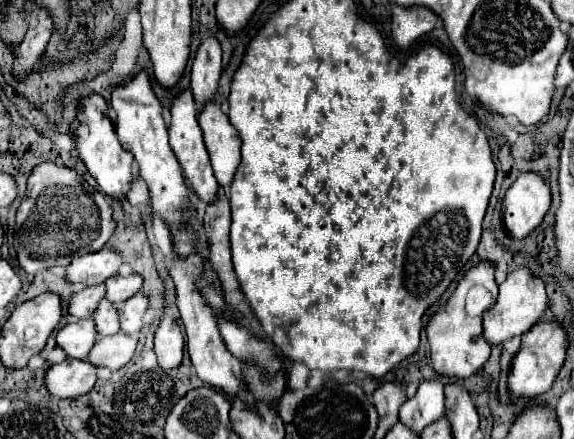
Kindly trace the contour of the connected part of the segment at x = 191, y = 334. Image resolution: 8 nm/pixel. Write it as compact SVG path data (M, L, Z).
M172 257L172 279L176 283L176 305L180 309L182 315L182 323L186 327L186 345L188 345L188 355L190 361L198 373L198 377L210 385L216 387L224 393L228 393L230 397L238 397L242 399L246 405L252 405L256 401L256 397L250 393L250 389L246 387L246 381L242 377L242 361L236 359L234 355L230 355L230 351L226 351L226 345L222 343L222 337L218 333L218 325L214 319L214 311L210 311L204 305L202 295L198 293L198 289L194 287L194 275L198 275L198 259L190 259L190 263L178 263L178 259Z

